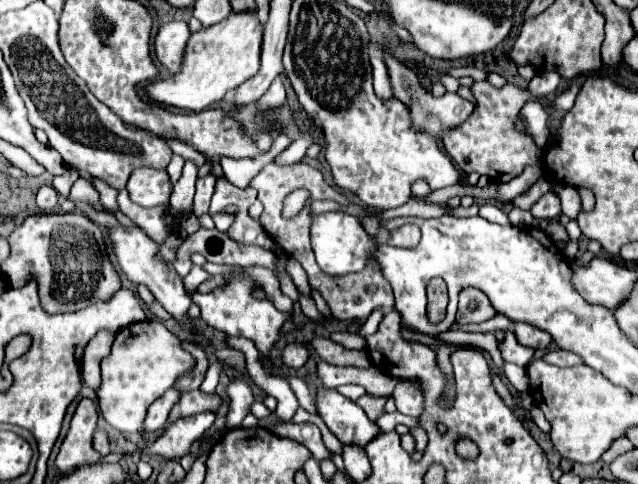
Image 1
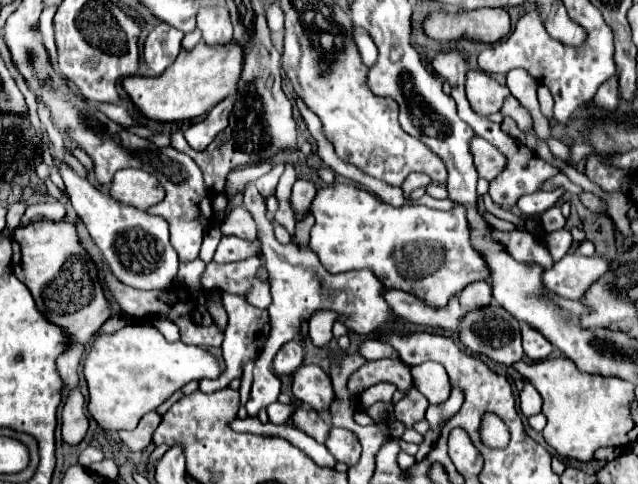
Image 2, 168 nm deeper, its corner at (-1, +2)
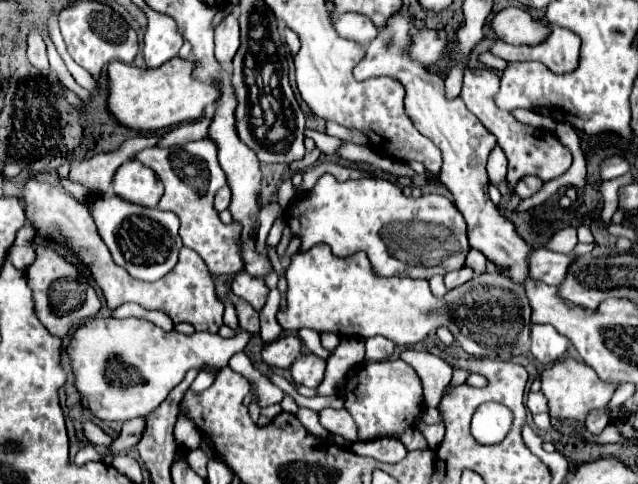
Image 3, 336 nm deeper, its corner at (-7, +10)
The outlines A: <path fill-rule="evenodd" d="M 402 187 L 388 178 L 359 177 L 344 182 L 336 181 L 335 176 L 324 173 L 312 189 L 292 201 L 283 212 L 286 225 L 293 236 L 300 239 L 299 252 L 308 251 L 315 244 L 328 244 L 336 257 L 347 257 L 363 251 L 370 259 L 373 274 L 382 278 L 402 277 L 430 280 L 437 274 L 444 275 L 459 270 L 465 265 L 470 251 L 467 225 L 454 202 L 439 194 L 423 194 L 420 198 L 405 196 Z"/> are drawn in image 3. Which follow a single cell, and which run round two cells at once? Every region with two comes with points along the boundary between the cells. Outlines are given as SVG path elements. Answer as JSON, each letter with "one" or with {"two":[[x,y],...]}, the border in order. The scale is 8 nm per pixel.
{"A":"one"}

